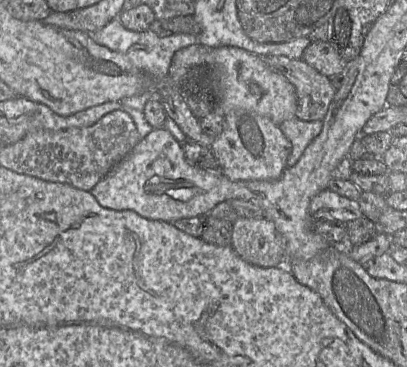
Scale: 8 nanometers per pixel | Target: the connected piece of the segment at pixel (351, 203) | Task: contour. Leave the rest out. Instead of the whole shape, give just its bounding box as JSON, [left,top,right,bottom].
[309,188,363,222]

